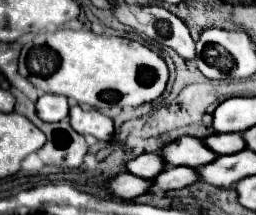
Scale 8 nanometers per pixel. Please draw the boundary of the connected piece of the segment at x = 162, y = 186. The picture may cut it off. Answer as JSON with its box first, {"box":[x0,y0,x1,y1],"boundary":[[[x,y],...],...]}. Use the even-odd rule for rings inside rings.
{"box":[150,166,198,192],"boundary":[[[166,166],[156,178],[154,178],[154,188],[150,192],[168,192],[176,188],[184,188],[188,184],[194,184],[198,180],[198,172],[194,168],[186,166]]]}

